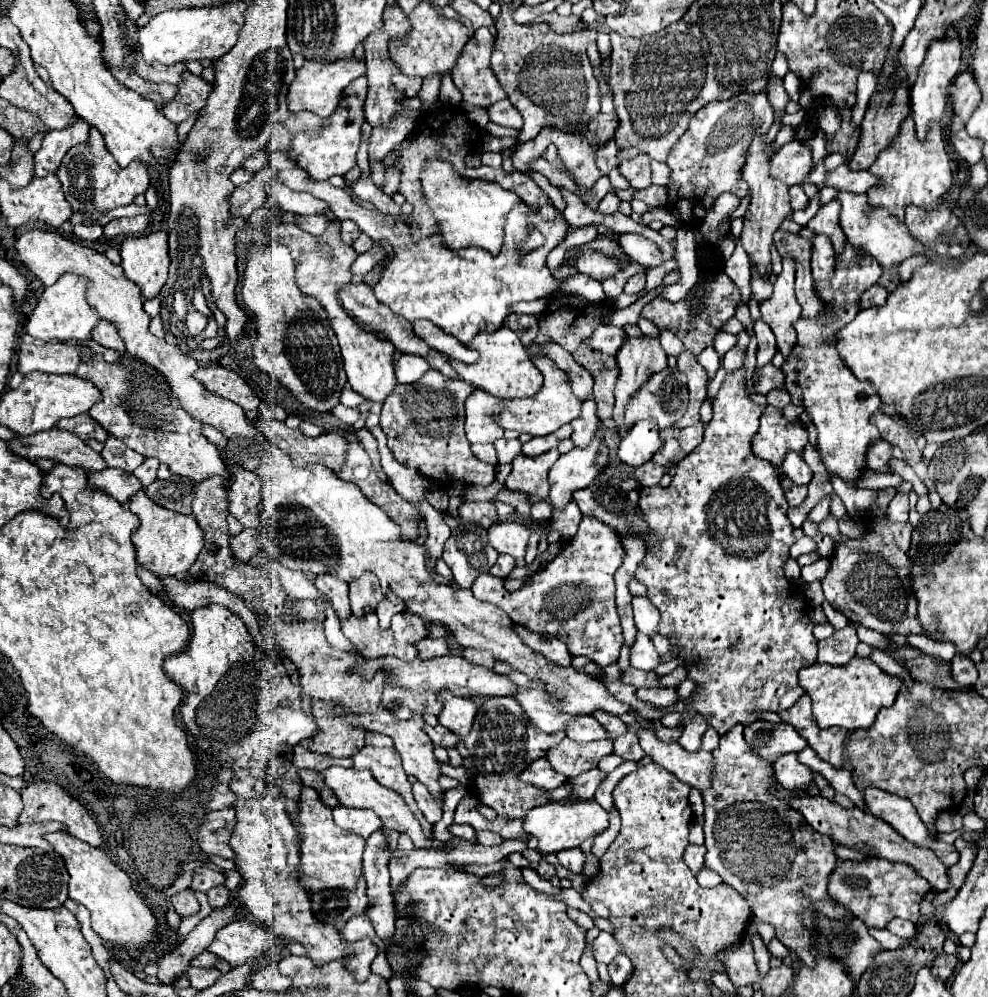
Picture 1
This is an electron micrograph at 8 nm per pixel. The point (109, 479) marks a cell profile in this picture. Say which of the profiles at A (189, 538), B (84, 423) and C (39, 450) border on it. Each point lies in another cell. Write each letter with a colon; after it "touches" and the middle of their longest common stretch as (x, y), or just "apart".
A: touches (132, 495)
B: apart
C: touches (97, 470)

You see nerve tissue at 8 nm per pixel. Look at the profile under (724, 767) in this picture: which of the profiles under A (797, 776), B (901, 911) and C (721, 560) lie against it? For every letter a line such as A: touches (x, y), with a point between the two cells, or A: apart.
A: touches (779, 781)
B: touches (828, 878)
C: touches (732, 727)

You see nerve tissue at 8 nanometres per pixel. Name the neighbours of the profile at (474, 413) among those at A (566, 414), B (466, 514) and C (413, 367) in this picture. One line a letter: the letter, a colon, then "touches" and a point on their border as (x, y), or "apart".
A: touches (498, 416)
B: apart
C: apart

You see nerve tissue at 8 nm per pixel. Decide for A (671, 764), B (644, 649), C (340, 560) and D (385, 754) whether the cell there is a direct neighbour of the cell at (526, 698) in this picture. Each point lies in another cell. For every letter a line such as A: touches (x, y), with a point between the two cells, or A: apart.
A: apart
B: apart
C: touches (563, 711)
D: apart

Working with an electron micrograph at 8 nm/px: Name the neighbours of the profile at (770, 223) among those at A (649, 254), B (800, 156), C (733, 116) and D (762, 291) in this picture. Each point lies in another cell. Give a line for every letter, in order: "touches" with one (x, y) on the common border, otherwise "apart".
A: apart
B: touches (773, 175)
C: touches (745, 160)
D: touches (757, 270)

